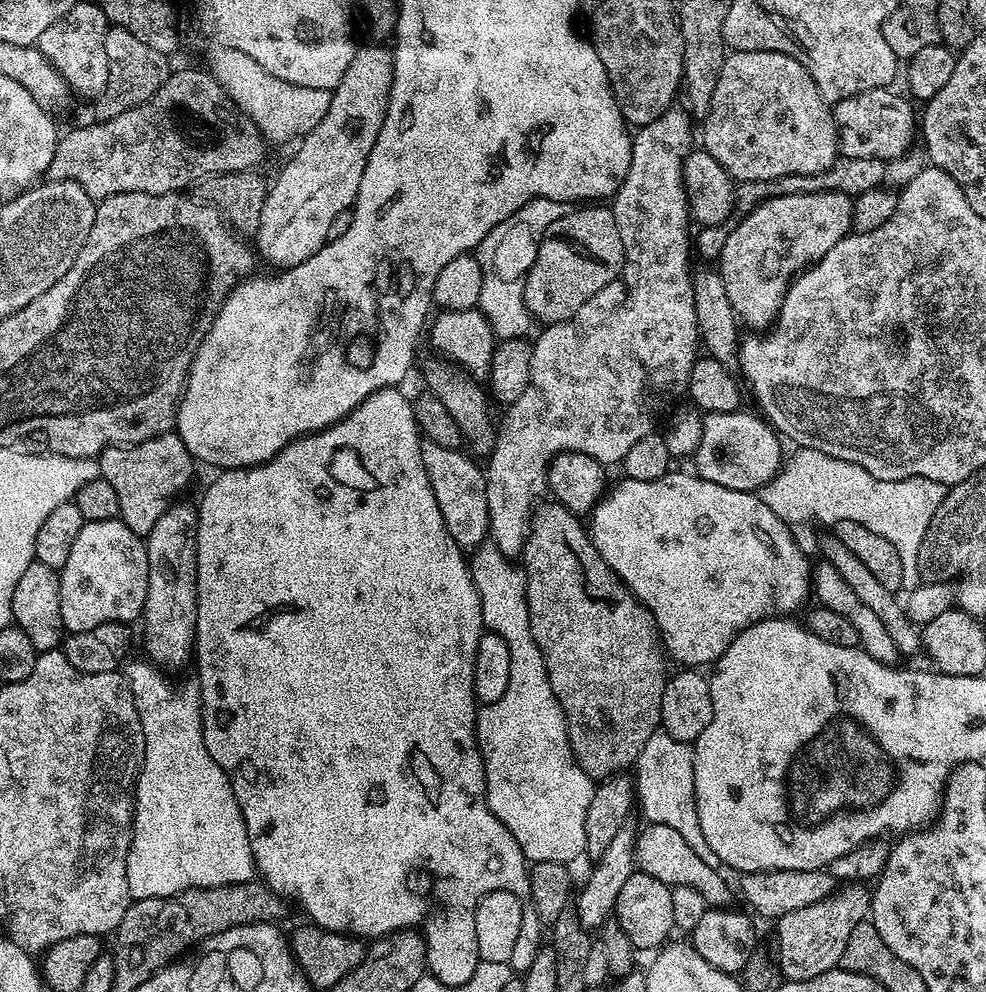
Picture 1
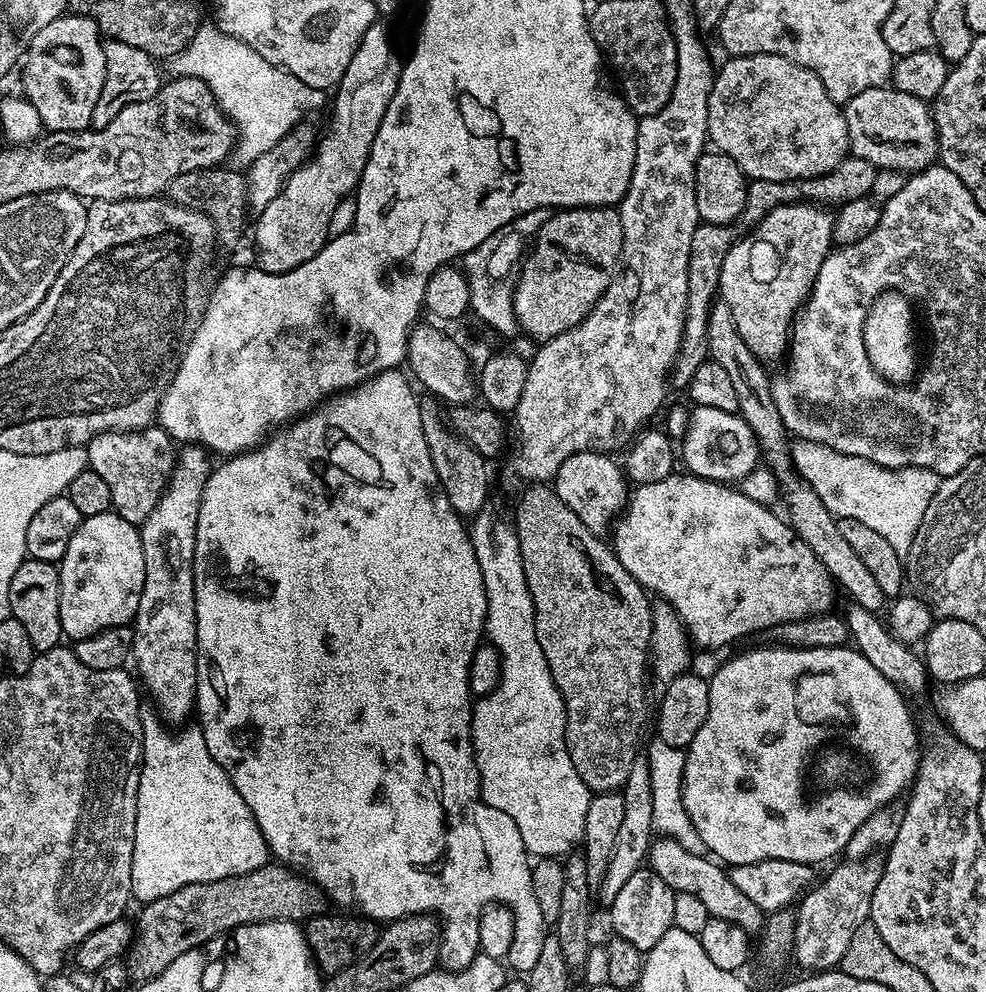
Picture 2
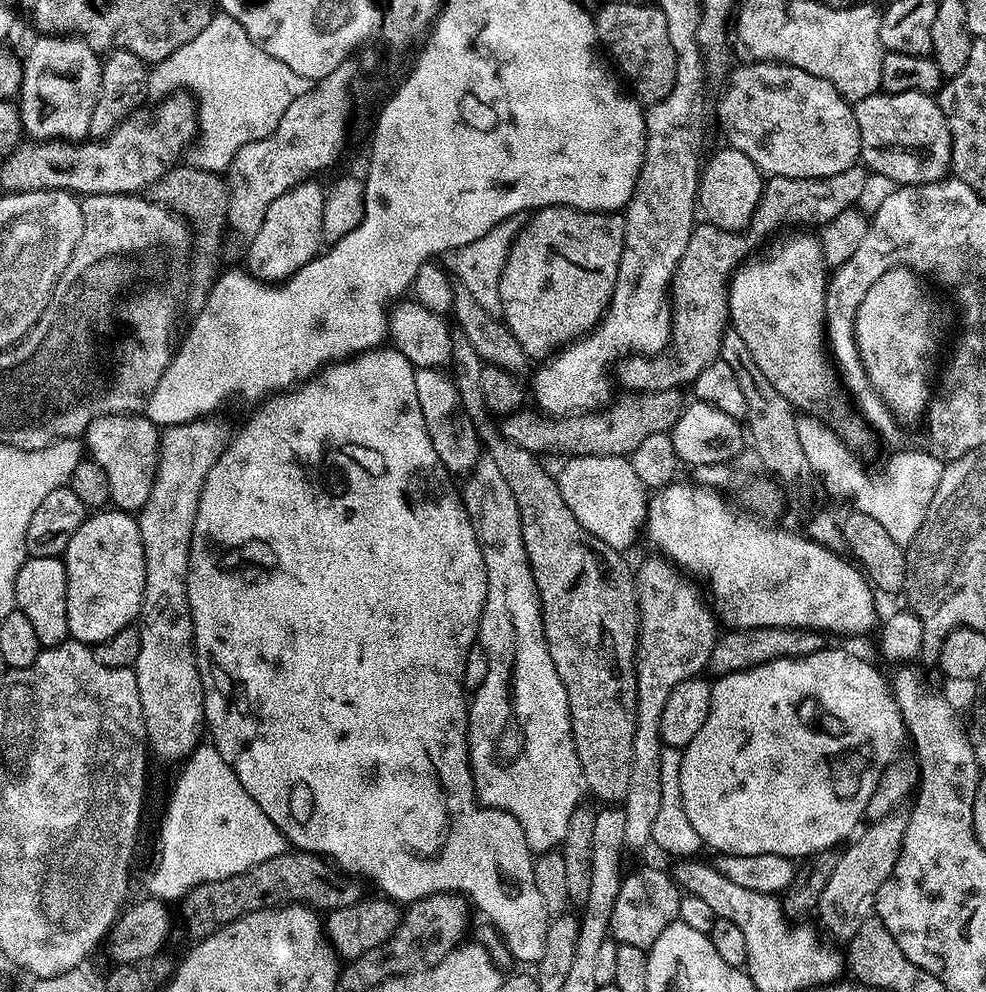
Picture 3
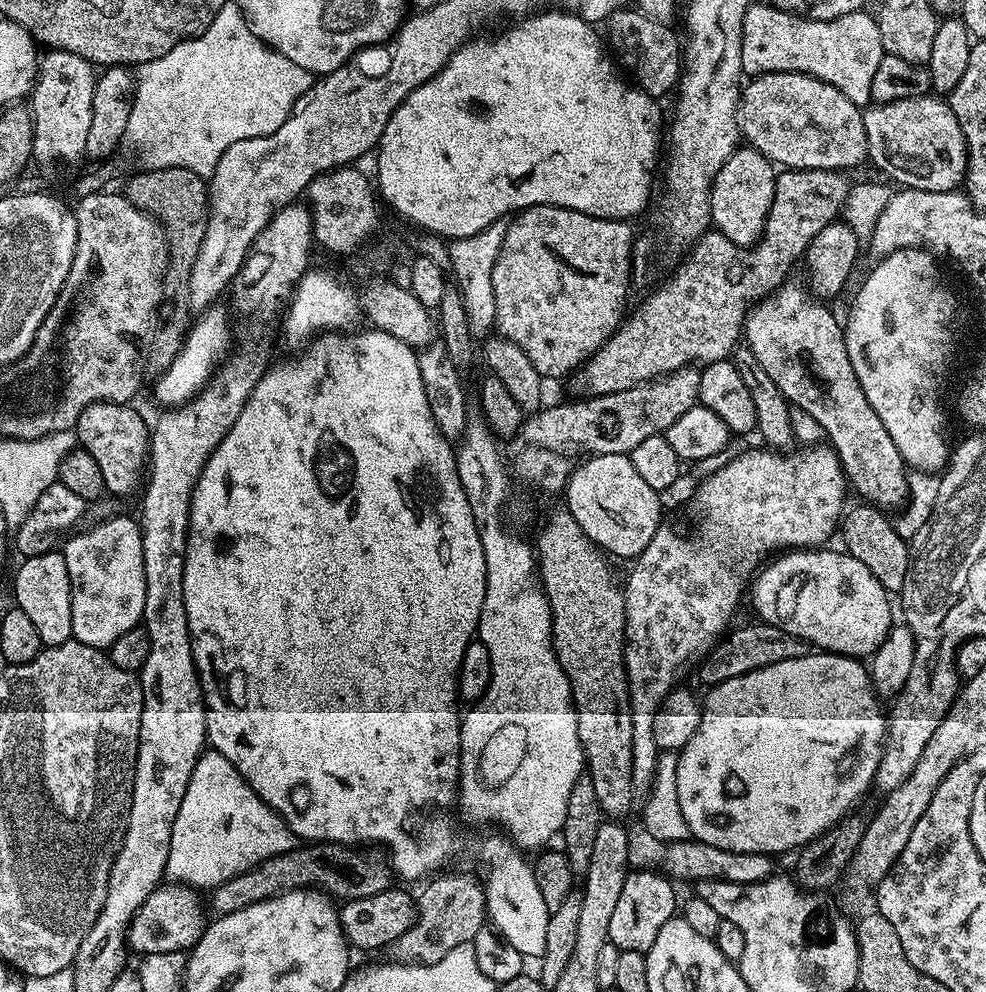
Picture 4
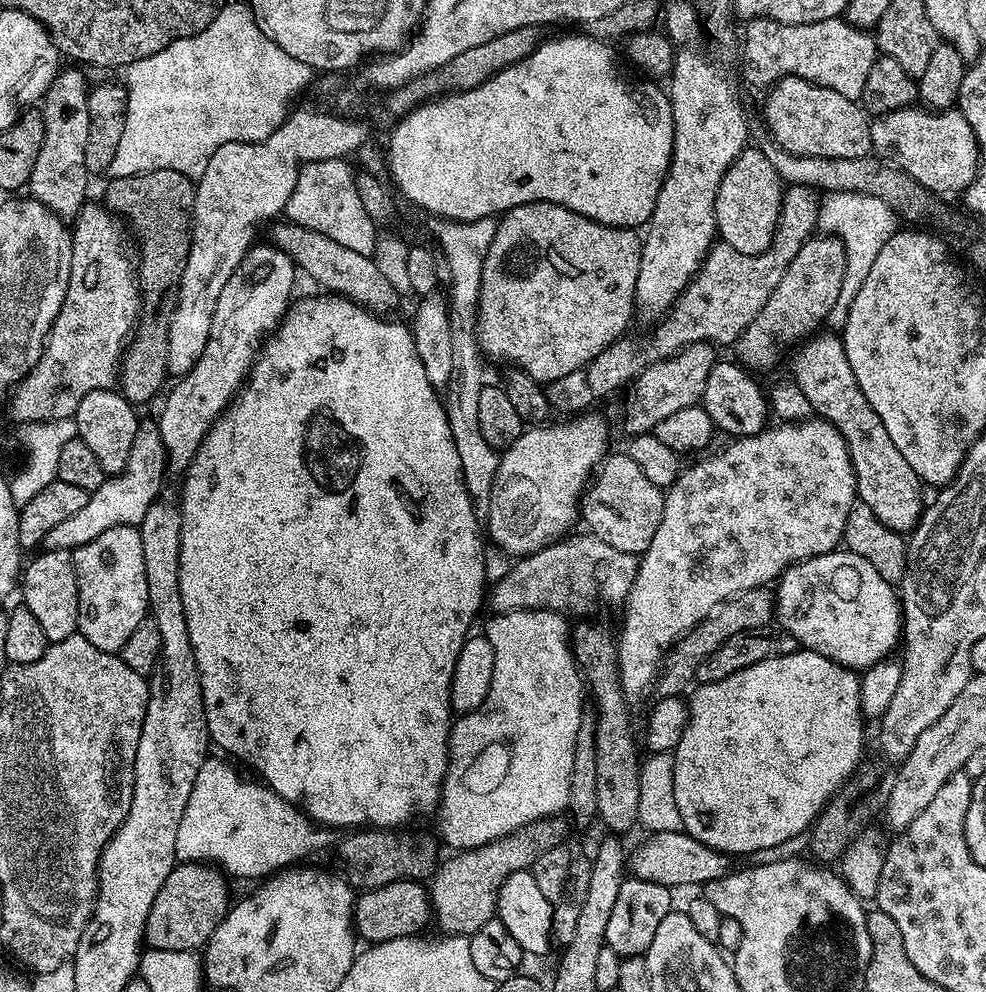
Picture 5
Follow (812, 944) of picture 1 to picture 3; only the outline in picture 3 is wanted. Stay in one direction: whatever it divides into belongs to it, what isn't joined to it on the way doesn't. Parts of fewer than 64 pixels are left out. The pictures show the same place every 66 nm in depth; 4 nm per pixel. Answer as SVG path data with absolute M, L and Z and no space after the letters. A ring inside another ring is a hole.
M900 810L894 811L886 818L869 823L868 829L865 827L843 849L845 852L841 851L837 855L834 874L830 874L830 880L826 882L826 888L816 902L814 916L820 919L821 926L830 935L837 936L841 942L851 940L858 926L862 926L862 922L873 911L876 891L882 886L882 882L886 882L886 878L890 878L898 862L907 825L907 815Z

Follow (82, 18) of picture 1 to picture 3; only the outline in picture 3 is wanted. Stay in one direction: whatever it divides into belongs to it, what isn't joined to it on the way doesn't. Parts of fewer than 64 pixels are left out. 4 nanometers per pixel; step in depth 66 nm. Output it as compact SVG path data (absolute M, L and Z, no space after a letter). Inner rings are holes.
M40 34L37 40L28 48L28 53L22 56L24 69L22 82L18 93L20 110L20 126L28 132L33 141L41 140L71 140L80 142L88 136L90 118L94 115L94 106L100 93L101 57L85 40L75 34Z

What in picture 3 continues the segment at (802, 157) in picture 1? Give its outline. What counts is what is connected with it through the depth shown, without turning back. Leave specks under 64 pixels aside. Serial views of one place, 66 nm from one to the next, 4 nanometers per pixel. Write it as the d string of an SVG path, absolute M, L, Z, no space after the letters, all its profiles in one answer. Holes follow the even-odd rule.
M744 62L739 66L729 74L728 85L720 96L720 128L731 147L746 154L768 176L826 178L857 167L860 135L853 105L826 78L775 62Z

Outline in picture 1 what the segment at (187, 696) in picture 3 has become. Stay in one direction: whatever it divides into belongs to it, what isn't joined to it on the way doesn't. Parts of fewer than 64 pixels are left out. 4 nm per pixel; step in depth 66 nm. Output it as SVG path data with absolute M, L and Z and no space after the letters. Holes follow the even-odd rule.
M174 502L149 530L148 589L142 613L144 652L161 670L180 668L191 661L196 643L196 517L195 503Z

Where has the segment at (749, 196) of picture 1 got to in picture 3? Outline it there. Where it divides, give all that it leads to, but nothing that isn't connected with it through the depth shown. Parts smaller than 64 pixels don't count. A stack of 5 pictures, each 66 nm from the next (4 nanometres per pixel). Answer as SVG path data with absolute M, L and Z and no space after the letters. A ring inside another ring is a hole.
M857 166L826 178L768 176L764 180L760 204L743 231L731 232L707 222L697 223L690 234L690 242L686 242L686 254L682 254L682 262L678 262L672 279L672 338L667 349L659 356L649 358L633 354L619 361L614 370L615 379L620 379L624 387L632 388L628 390L645 393L680 390L683 384L695 382L698 374L702 374L702 370L706 370L706 366L719 357L720 343L729 327L728 283L733 269L751 253L748 251L763 236L771 237L785 226L829 224L838 218L838 214L842 214L842 210L859 205L868 175L867 167Z

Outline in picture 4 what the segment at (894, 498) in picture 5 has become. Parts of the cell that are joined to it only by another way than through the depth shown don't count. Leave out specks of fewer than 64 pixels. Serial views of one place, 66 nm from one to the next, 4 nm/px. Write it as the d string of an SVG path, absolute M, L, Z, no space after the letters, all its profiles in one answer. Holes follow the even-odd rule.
M781 283L766 297L753 303L745 313L742 340L748 349L758 358L762 370L770 374L774 386L788 400L789 405L796 405L818 422L824 431L840 465L844 467L847 481L856 487L865 501L881 510L889 510L898 504L903 505L909 499L909 469L904 463L902 454L898 454L898 446L894 446L894 438L886 434L886 426L882 426L882 418L874 414L874 406L866 398L858 378L854 374L854 366L850 366L850 354L846 354L844 345L844 329L841 321L827 308L823 299L817 298L803 283Z

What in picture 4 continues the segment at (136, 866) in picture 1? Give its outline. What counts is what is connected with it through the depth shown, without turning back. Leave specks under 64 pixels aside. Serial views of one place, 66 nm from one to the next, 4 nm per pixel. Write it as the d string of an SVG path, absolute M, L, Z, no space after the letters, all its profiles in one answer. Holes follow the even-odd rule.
M206 750L194 766L190 786L186 786L186 798L182 798L178 818L174 818L170 858L166 862L164 875L178 884L186 884L197 890L211 890L246 870L257 868L272 856L292 851L297 844L298 837L289 830L288 823L244 781L235 766L221 752Z

